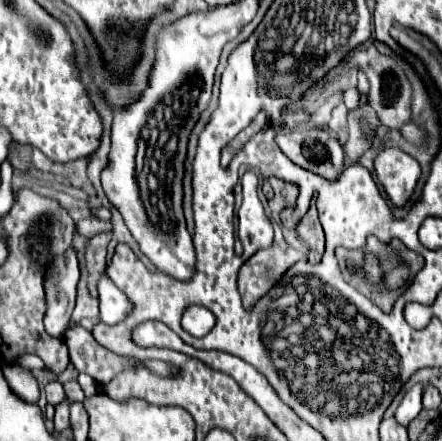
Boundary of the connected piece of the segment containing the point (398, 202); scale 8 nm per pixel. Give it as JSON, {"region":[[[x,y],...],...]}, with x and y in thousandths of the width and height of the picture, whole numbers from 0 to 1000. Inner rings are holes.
{"region":[[[871,336],[848,358],[848,408],[889,472],[916,467],[952,404],[952,376],[907,336]]]}

